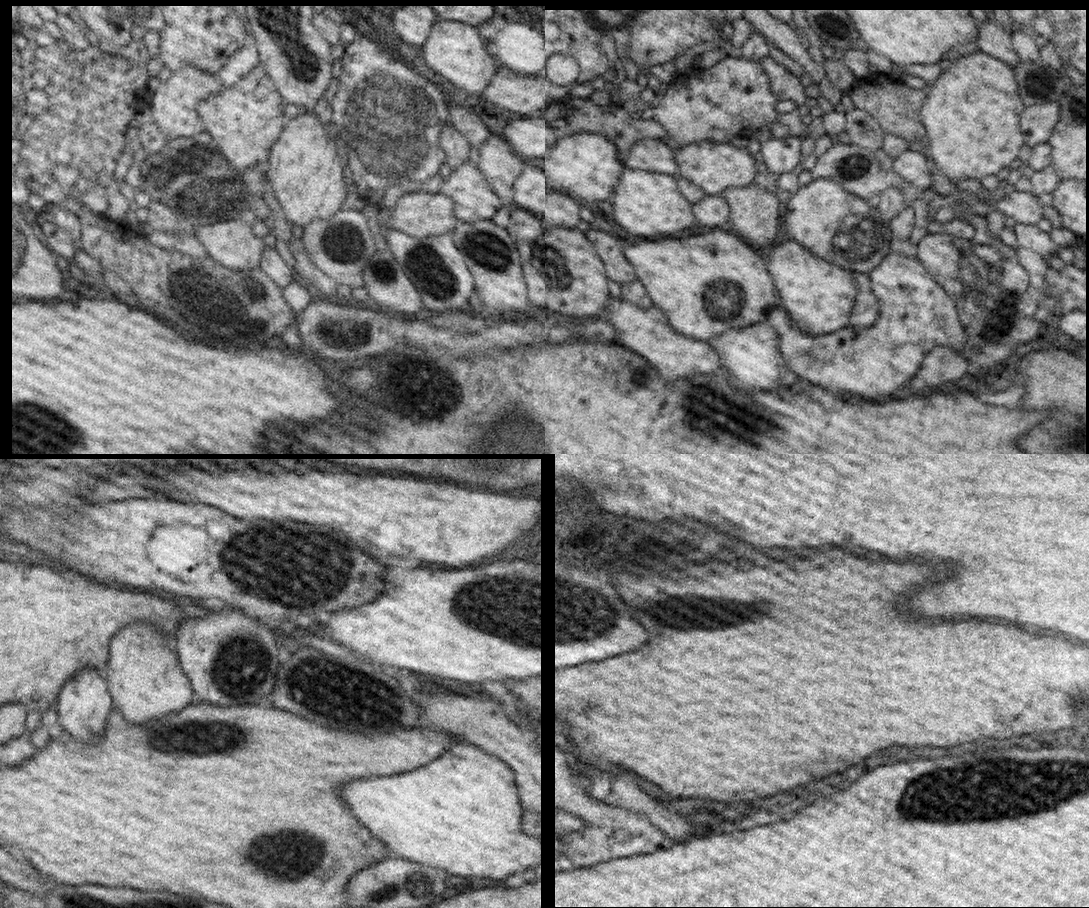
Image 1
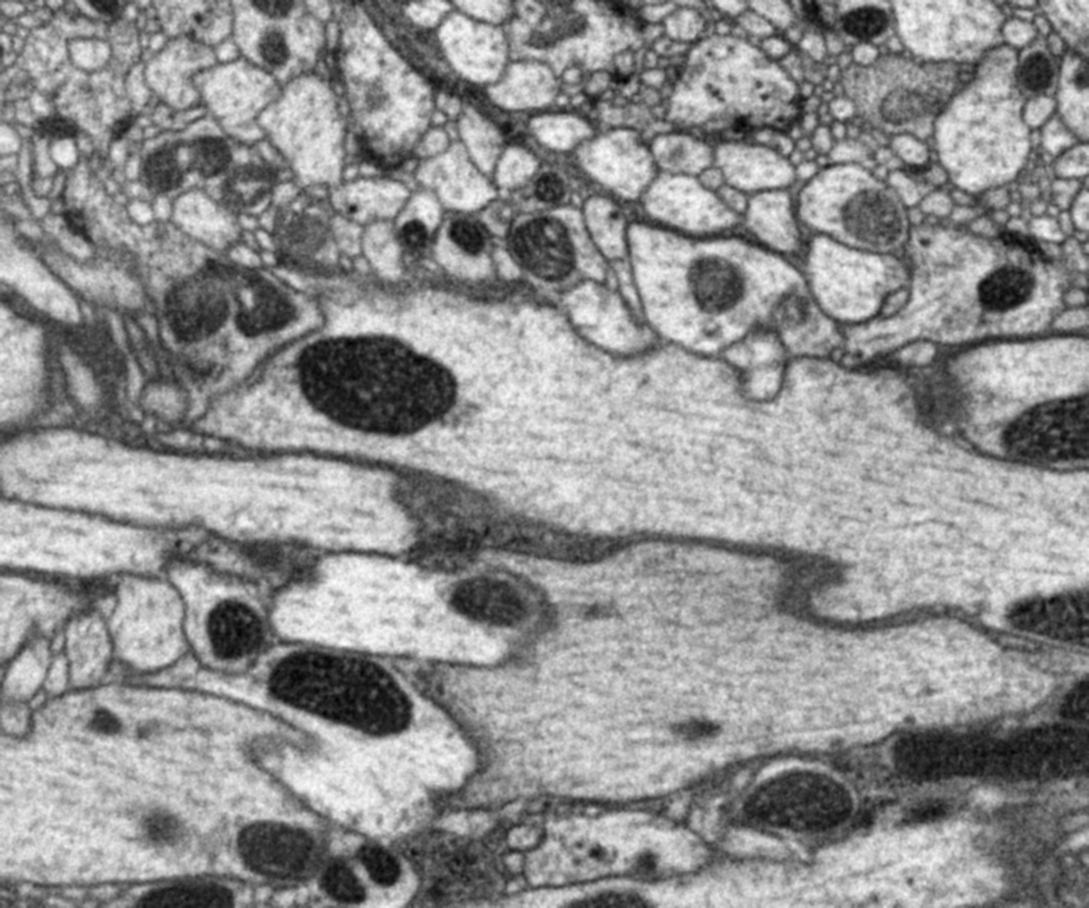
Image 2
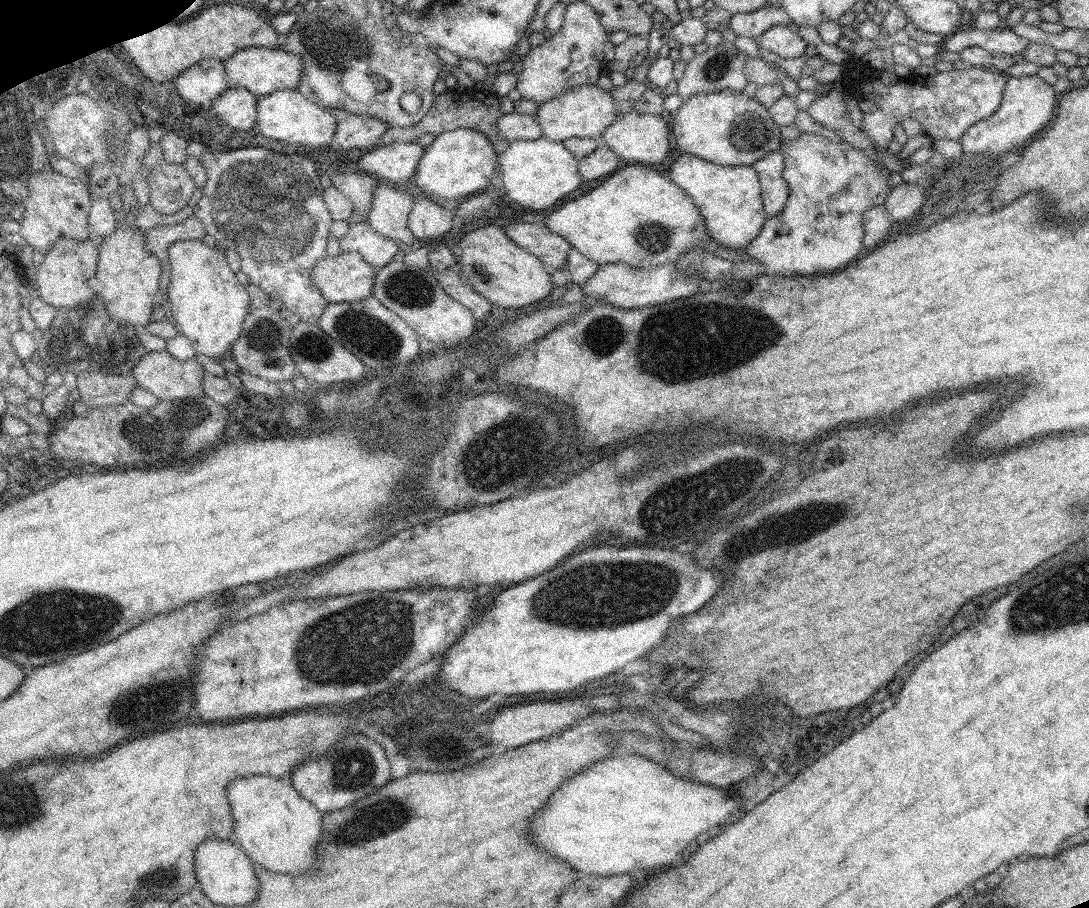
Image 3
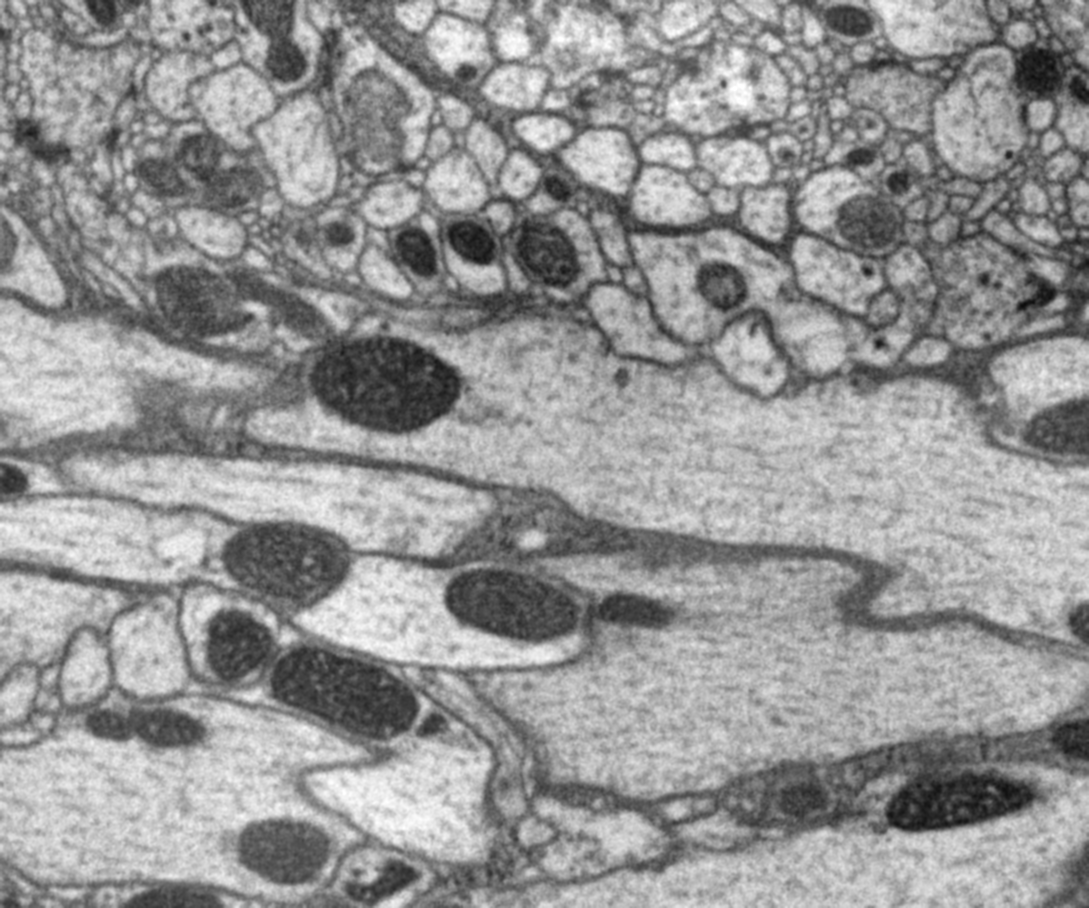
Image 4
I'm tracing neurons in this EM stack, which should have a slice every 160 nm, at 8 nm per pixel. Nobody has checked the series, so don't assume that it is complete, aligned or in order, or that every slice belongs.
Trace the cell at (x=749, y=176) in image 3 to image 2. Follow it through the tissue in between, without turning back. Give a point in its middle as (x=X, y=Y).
(x=850, y=285)

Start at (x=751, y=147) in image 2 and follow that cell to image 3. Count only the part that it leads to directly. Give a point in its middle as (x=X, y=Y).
(x=584, y=111)

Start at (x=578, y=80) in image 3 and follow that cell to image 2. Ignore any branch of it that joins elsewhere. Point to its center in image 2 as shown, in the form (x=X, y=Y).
(x=725, y=81)

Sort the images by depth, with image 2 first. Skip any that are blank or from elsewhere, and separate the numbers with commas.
2, 4, 1, 3

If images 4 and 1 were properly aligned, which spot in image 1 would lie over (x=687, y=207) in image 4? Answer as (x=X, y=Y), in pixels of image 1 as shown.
(x=683, y=217)

